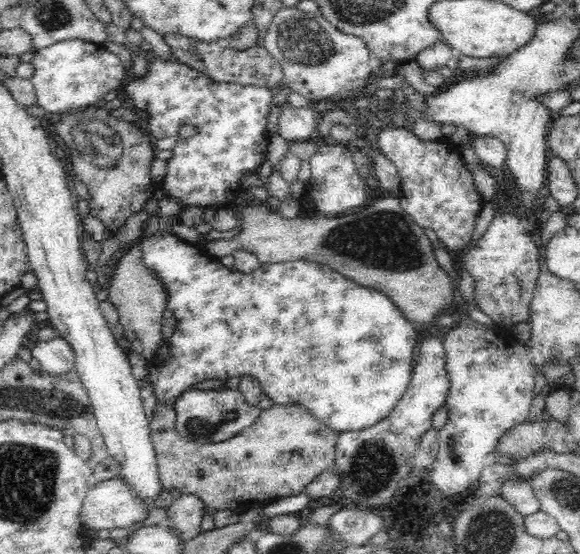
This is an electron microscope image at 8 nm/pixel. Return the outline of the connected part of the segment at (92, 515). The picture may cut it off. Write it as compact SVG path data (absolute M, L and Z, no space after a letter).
M119 477L104 480L91 486L82 508L80 508L80 522L82 522L86 532L90 530L112 530L112 528L128 529L132 524L144 522L148 518L148 509L144 501L126 485L126 481Z

